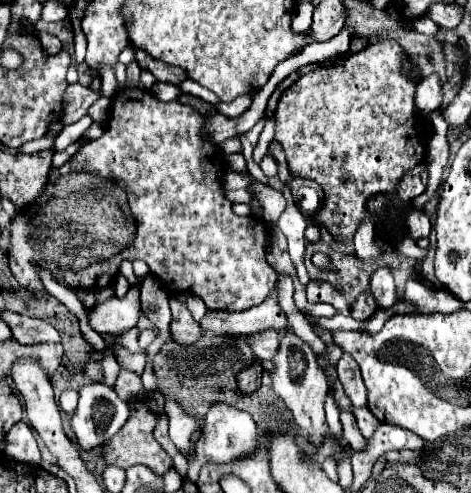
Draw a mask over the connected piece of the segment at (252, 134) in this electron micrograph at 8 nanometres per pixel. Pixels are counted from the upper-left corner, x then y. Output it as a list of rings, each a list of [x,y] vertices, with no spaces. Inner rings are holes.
[[[265,115],[256,123],[256,125],[245,134],[239,137],[239,140],[242,144],[242,155],[244,158],[252,159],[252,154],[257,142],[259,140],[259,135],[263,130],[265,125],[266,118]]]

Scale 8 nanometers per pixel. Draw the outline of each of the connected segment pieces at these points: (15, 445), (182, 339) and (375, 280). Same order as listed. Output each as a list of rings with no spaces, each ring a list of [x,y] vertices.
[[[23,421],[17,422],[5,436],[3,454],[13,462],[35,462],[35,466],[41,462],[35,434]]]
[[[173,296],[170,297],[170,309],[172,320],[169,326],[171,330],[171,338],[177,342],[177,344],[183,344],[183,346],[191,346],[193,342],[197,342],[201,338],[201,328],[197,328],[197,322],[193,320],[193,316],[187,309],[186,304],[175,300]]]
[[[379,268],[371,274],[371,294],[377,300],[379,308],[391,308],[397,302],[397,290],[395,290],[395,282],[393,276],[389,272],[389,268]]]

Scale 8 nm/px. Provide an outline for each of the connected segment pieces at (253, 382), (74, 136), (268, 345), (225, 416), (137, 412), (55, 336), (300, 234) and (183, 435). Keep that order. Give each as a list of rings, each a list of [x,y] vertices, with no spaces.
[[[255,362],[255,364],[247,366],[247,368],[241,370],[239,376],[237,376],[239,388],[241,388],[243,392],[253,392],[253,390],[259,386],[259,382],[261,382],[261,374],[263,374],[261,362]]]
[[[86,115],[74,124],[65,125],[59,136],[55,139],[54,150],[62,151],[68,145],[74,143],[90,127],[92,122],[92,118]]]
[[[263,332],[261,336],[253,336],[253,340],[247,340],[247,342],[259,360],[271,360],[279,348],[279,334]]]
[[[213,404],[207,410],[201,438],[197,440],[197,446],[195,446],[197,460],[211,460],[215,464],[229,464],[233,460],[253,456],[257,452],[257,448],[259,448],[257,426],[247,412],[241,412],[241,410],[231,408],[227,404]]]
[[[147,396],[131,398],[127,404],[129,404],[129,418],[127,418],[125,426],[111,440],[107,440],[101,446],[101,458],[107,466],[119,466],[119,468],[127,470],[129,466],[143,464],[143,466],[151,468],[157,476],[163,476],[171,468],[171,458],[167,456],[167,452],[161,448],[161,444],[153,436],[153,430],[157,426],[157,416],[151,412]]]
[[[5,310],[1,318],[13,330],[13,338],[19,344],[39,344],[39,342],[59,342],[61,340],[57,328],[53,324],[49,324],[47,320],[21,316],[21,314],[15,314],[9,310]]]
[[[285,188],[285,198],[287,198],[287,208],[285,212],[281,214],[279,222],[277,222],[277,230],[285,234],[287,242],[289,242],[289,254],[291,254],[291,260],[297,268],[297,276],[299,276],[299,282],[303,286],[309,284],[309,274],[303,266],[303,252],[305,252],[305,228],[307,228],[307,218],[301,214],[301,210],[297,208],[289,188]]]
[[[165,400],[163,410],[165,410],[167,418],[169,418],[169,438],[187,456],[189,438],[201,426],[201,420],[195,420],[195,418],[189,418],[187,414],[183,414],[183,410],[173,400]]]

